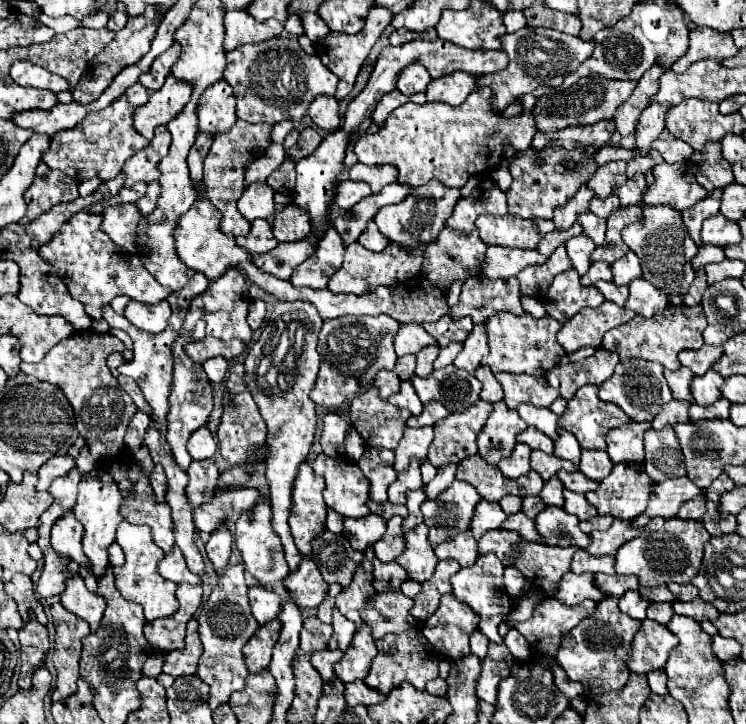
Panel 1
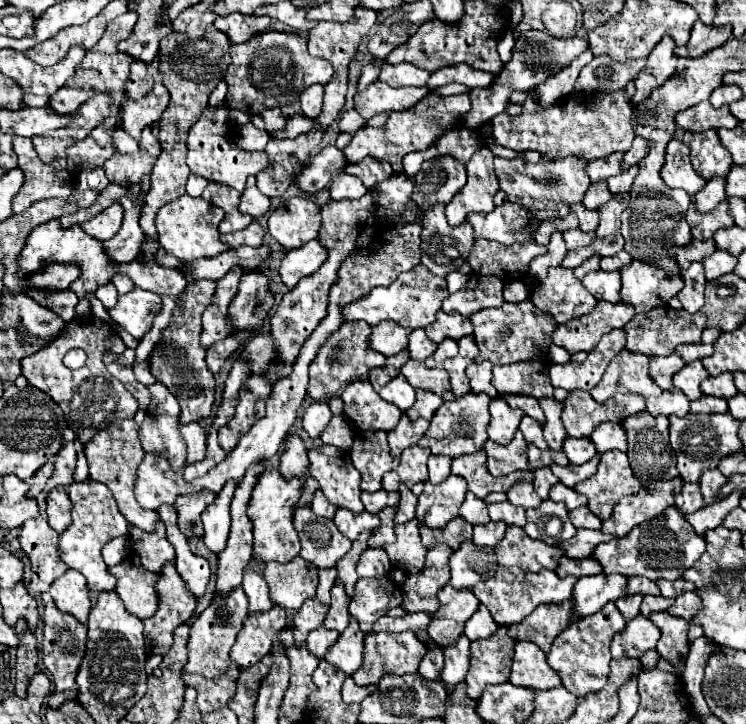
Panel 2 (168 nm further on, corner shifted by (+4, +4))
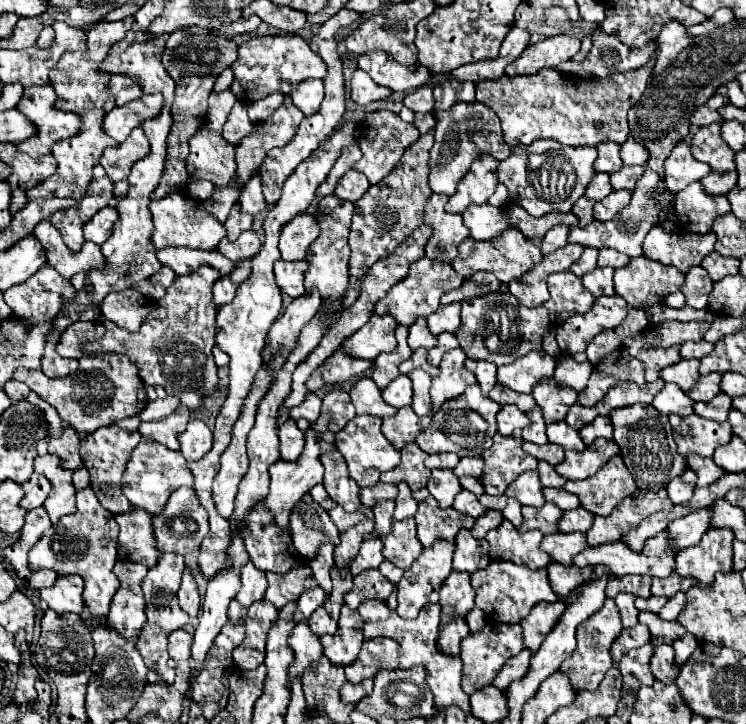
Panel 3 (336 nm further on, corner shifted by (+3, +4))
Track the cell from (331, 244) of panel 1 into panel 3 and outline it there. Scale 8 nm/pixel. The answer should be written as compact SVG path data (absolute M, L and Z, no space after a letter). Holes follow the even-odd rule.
M276 261L274 263L274 275L276 275L276 283L280 287L280 291L292 299L300 297L304 293L304 271L308 269L306 261L294 261L294 263L286 263L286 261Z

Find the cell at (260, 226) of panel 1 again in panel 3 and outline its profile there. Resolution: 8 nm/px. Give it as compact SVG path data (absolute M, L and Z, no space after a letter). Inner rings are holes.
M244 231L236 241L228 241L224 237L224 241L220 241L218 251L228 257L232 263L236 261L244 261L244 259L252 259L258 251L260 251L262 243L258 239L258 235L254 231Z

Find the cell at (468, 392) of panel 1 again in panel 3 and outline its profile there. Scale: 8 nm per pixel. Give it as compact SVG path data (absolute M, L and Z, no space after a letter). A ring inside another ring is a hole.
M416 349L410 359L406 359L406 361L400 363L400 373L408 373L408 371L412 371L412 369L424 369L424 371L430 373L432 377L438 375L438 367L432 367L432 365L428 365L428 361L426 361L426 349Z

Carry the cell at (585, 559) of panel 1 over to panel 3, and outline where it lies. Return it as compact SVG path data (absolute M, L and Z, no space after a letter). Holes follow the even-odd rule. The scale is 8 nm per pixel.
M552 563L546 567L548 571L548 579L550 579L550 585L552 585L552 591L558 595L560 601L564 601L568 597L568 593L572 589L576 589L576 585L582 585L584 581L590 579L592 575L592 567L564 567L564 565L558 565L558 563Z

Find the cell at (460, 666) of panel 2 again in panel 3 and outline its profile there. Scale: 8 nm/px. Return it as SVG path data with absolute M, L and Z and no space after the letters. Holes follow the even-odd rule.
M454 617L444 629L440 629L438 633L438 645L442 649L442 653L456 657L460 655L460 641L470 633L466 619L464 617Z

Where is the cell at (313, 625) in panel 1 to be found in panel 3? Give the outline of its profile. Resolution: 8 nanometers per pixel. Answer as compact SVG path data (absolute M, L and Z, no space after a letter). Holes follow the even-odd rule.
M316 587L316 589L306 589L306 591L298 597L298 601L296 601L298 607L296 607L296 613L294 613L294 621L298 623L298 621L308 619L314 609L318 609L318 607L324 605L326 597L328 597L328 593L326 593L324 589L320 589L320 587Z

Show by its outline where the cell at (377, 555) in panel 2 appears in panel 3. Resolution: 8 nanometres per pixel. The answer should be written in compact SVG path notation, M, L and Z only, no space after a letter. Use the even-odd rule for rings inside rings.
M366 539L356 555L356 559L350 565L350 571L354 575L366 571L366 569L378 569L378 565L384 561L382 557L382 541L380 539Z

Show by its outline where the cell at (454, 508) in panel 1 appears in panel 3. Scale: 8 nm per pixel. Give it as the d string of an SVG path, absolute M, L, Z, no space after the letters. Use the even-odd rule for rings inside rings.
M432 469L428 491L442 509L448 509L452 507L452 501L462 491L462 487L458 477L452 473L452 469Z

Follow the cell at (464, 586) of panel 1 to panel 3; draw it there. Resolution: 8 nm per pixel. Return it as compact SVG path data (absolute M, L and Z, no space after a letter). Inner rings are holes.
M460 531L456 535L456 551L454 551L454 571L474 573L476 569L484 569L490 565L488 557L488 541L474 539L470 531Z

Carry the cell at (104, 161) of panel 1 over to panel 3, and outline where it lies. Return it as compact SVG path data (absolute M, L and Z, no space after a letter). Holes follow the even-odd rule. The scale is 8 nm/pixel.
M52 85L24 89L24 95L16 109L20 109L20 113L24 113L36 125L36 137L30 137L28 141L16 145L16 149L32 157L48 155L50 147L56 141L68 139L78 133L80 117L54 109Z

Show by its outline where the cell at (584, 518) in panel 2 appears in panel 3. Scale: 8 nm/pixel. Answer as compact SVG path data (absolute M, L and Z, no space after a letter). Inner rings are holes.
M578 507L572 511L564 511L564 517L560 517L560 531L562 533L572 533L572 531L580 531L586 533L592 527L592 513L588 513L586 509Z

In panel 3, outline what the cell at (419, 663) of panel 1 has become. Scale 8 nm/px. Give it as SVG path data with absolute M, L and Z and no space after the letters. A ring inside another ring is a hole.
M370 639L364 641L358 659L346 667L346 679L360 683L366 677L374 677L380 669L398 667L398 645L392 639Z

